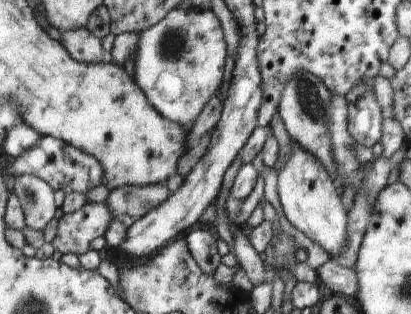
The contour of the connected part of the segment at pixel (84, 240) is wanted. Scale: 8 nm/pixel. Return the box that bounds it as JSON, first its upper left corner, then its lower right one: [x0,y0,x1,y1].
[52,202,114,255]

